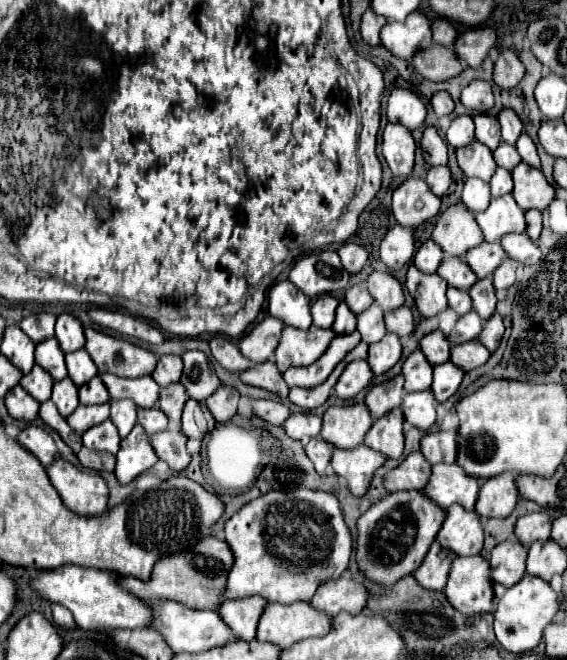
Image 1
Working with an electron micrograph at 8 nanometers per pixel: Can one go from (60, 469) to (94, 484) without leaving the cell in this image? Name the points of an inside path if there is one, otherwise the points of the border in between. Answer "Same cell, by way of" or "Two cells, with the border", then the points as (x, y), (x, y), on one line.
Same cell, by way of (71, 490)

